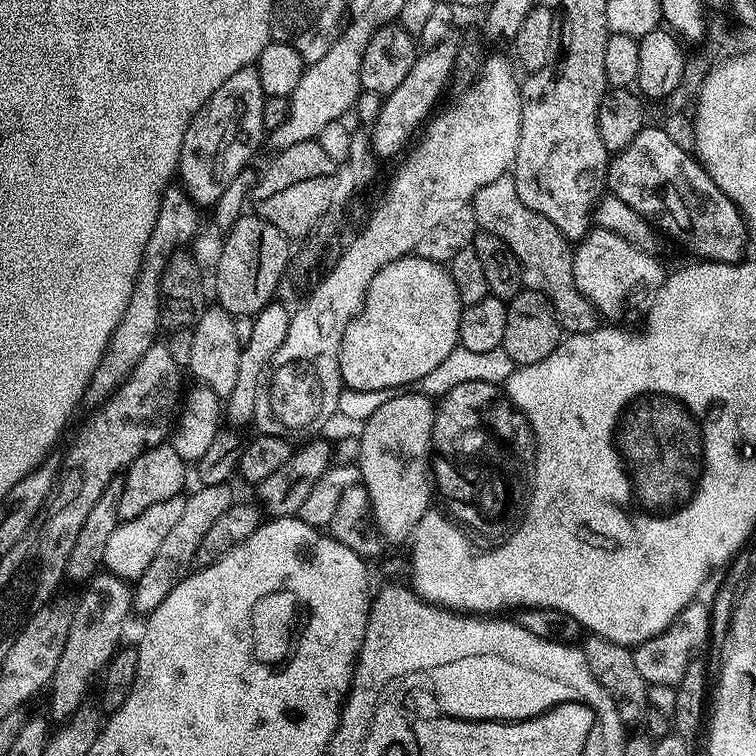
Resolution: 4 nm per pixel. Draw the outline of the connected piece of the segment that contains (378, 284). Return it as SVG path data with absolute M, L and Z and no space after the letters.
M415 254L390 262L370 282L364 309L346 326L340 351L344 388L360 391L412 386L441 365L460 339L462 305L447 267Z

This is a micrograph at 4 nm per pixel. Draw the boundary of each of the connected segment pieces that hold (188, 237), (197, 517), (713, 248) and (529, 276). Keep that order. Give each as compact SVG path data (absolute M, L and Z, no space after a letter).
M170 186L162 194L162 202L158 210L158 222L154 222L154 230L150 230L150 238L146 242L146 250L142 254L142 262L138 270L138 278L134 282L134 290L130 294L130 302L126 302L126 310L122 314L122 318L118 322L118 326L112 332L110 342L106 346L106 350L102 354L102 362L98 362L98 370L94 370L94 374L88 383L88 389L84 392L83 403L103 405L105 401L111 399L113 395L122 385L132 379L132 372L138 366L138 362L146 354L146 350L150 350L152 344L157 343L156 336L162 329L162 297L161 284L163 276L168 271L168 264L171 263L174 254L181 251L183 244L188 244L196 236L196 231L200 228L200 212L195 200L180 186Z
M227 483L200 486L197 487L198 490L193 496L187 497L186 510L182 514L182 519L170 530L170 534L166 534L162 546L158 546L158 554L154 554L154 562L146 566L146 574L142 574L134 582L132 607L137 613L147 614L158 606L162 606L166 594L170 594L170 590L174 590L176 583L193 571L202 538L209 533L214 522L234 503L234 497L229 488Z
M646 126L638 134L638 138L634 138L634 142L632 142L626 150L615 153L615 155L609 159L607 187L611 189L615 196L622 198L622 202L626 202L627 206L633 207L638 214L644 216L652 225L655 225L661 233L664 233L667 237L669 237L668 235L674 236L676 239L681 240L682 243L689 244L689 246L700 255L697 257L703 258L705 261L713 264L739 264L745 259L744 251L748 248L750 237L748 235L748 225L744 219L743 212L741 212L740 209L736 207L736 203L710 179L708 176L708 169L700 163L699 159L697 159L692 152L682 150L681 147L666 134L662 127L654 126L654 128L652 128L652 126Z
M511 175L499 176L494 178L494 182L482 186L482 190L472 196L470 203L477 229L498 234L498 238L502 238L502 242L514 250L514 258L518 258L518 266L522 266L524 288L548 299L565 333L574 336L590 334L601 327L600 313L584 297L582 290L578 290L578 282L574 282L573 245L558 230L558 226L550 222L550 218L542 218L542 214L530 210L530 206L518 198L518 186Z

